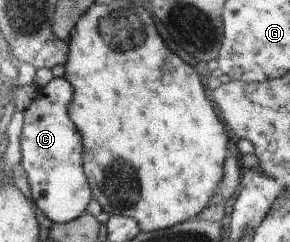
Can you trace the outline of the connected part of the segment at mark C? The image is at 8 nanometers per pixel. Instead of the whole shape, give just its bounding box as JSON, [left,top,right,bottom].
[20,78,91,223]

